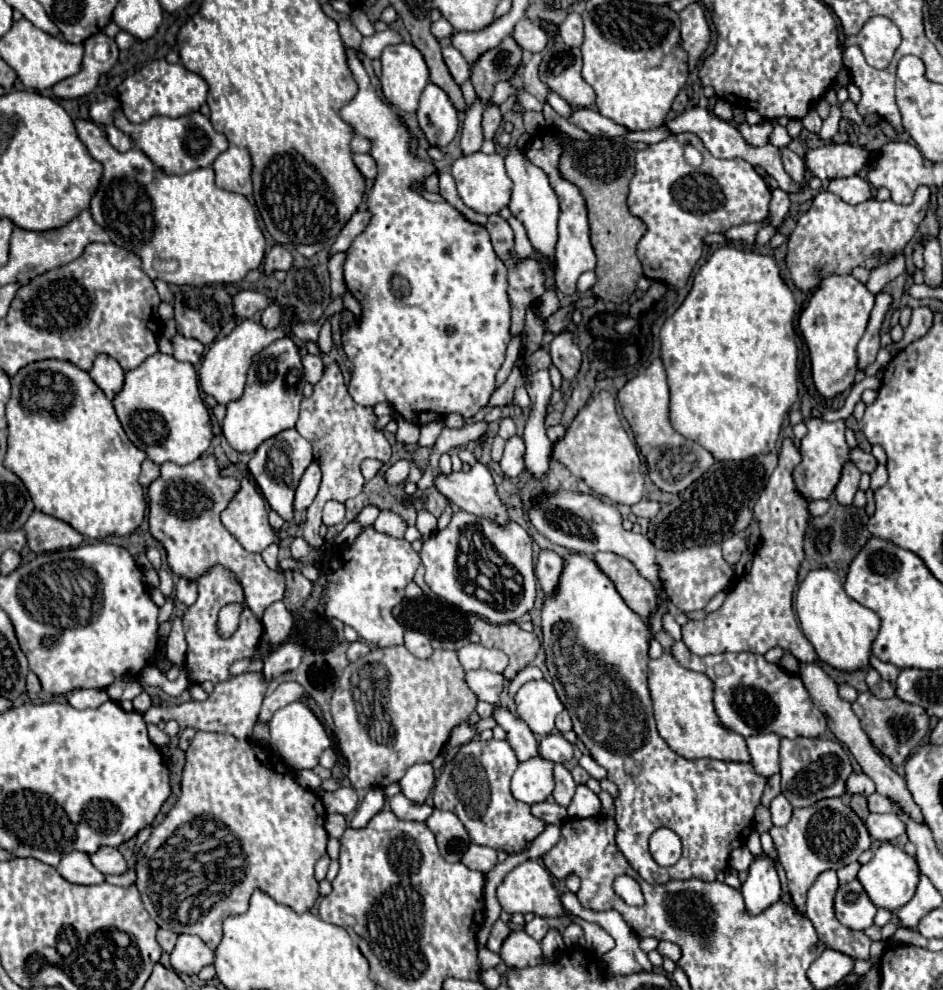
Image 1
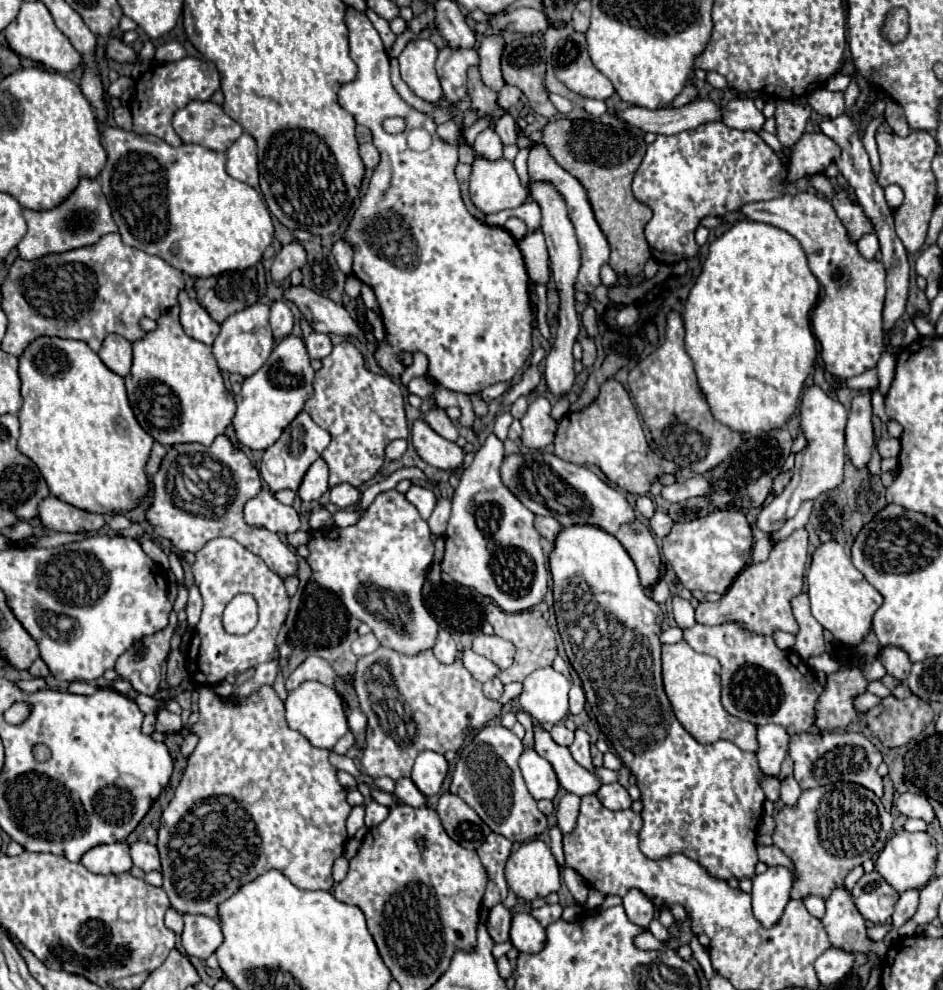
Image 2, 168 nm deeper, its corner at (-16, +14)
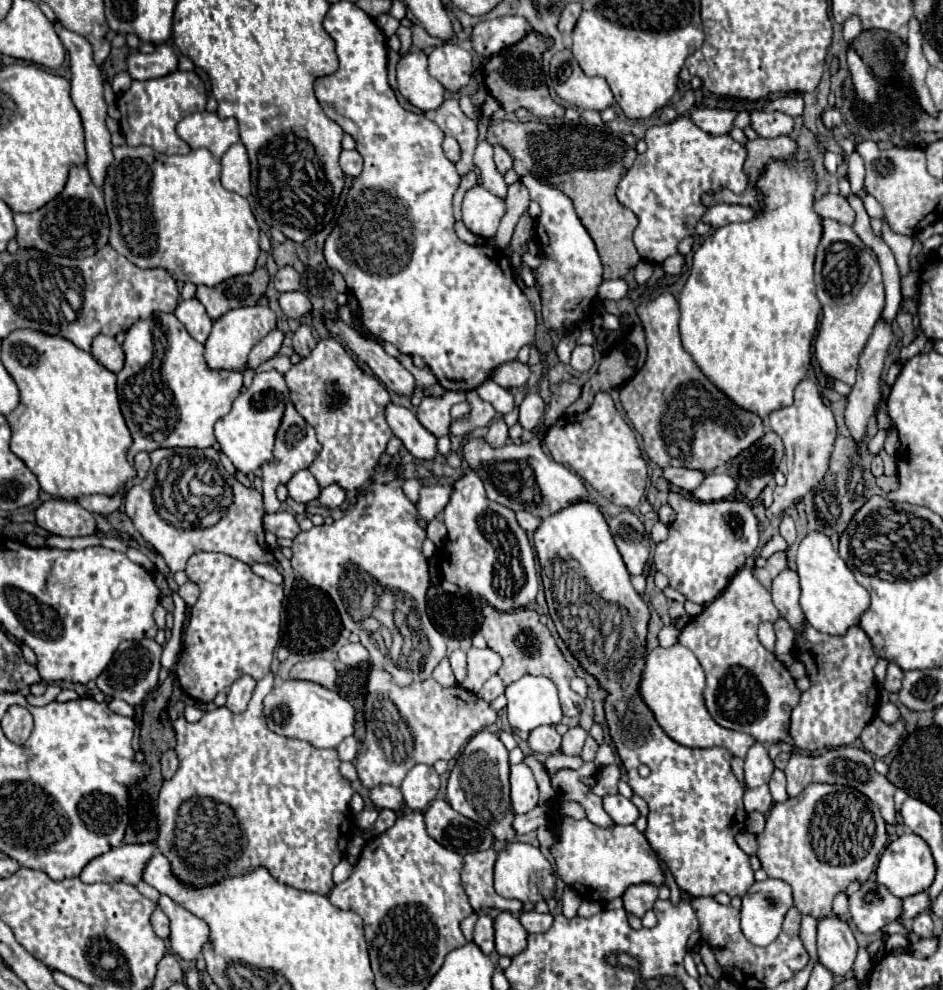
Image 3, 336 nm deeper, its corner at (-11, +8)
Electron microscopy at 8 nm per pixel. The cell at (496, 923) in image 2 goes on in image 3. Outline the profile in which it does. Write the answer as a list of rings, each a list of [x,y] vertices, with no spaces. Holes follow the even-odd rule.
[[[481,914],[475,922],[473,930],[473,942],[481,948],[483,954],[491,954],[495,950],[495,932],[493,932],[493,918],[487,914]]]

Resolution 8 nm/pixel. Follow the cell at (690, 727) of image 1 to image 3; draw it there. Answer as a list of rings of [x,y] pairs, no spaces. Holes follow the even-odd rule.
[[[673,644],[669,648],[657,646],[647,654],[639,682],[639,694],[647,704],[647,708],[653,712],[663,732],[681,746],[689,746],[689,748],[721,746],[729,750],[733,756],[745,758],[747,750],[755,744],[755,738],[715,724],[715,720],[711,720],[703,704],[703,688],[705,688],[705,672],[689,648],[681,644]]]

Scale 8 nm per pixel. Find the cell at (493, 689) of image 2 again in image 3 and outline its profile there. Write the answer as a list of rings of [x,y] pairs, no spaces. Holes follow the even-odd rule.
[[[493,674],[493,676],[483,684],[483,688],[477,692],[477,696],[483,698],[485,702],[491,702],[491,700],[495,700],[497,696],[501,696],[503,692],[505,692],[505,686],[503,686],[501,678],[499,678],[497,674]]]

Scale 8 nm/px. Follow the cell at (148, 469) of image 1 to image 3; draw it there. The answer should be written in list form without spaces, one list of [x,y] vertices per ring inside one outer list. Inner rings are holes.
[[[139,452],[137,456],[135,456],[135,462],[133,462],[133,466],[135,466],[135,478],[131,480],[133,484],[139,484],[139,482],[143,482],[143,476],[147,476],[147,468],[151,466],[151,460],[149,460],[149,454],[147,452]]]

